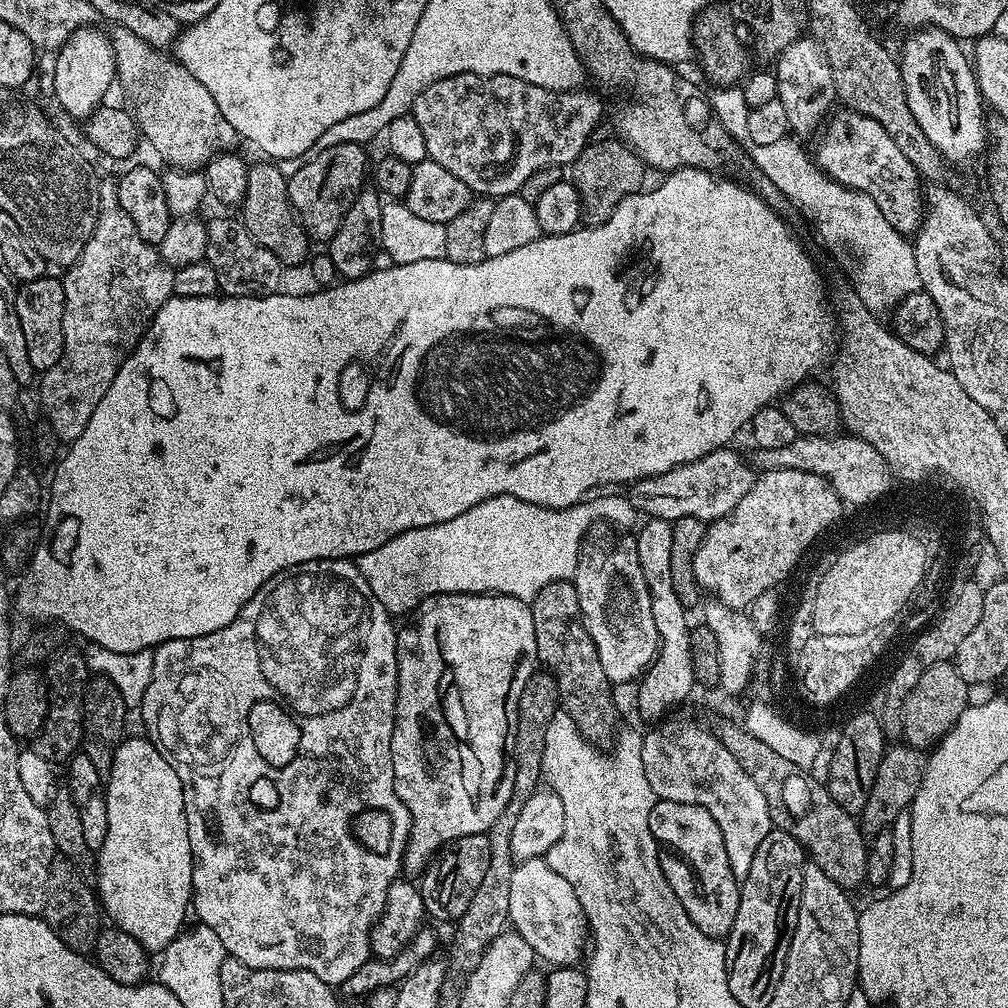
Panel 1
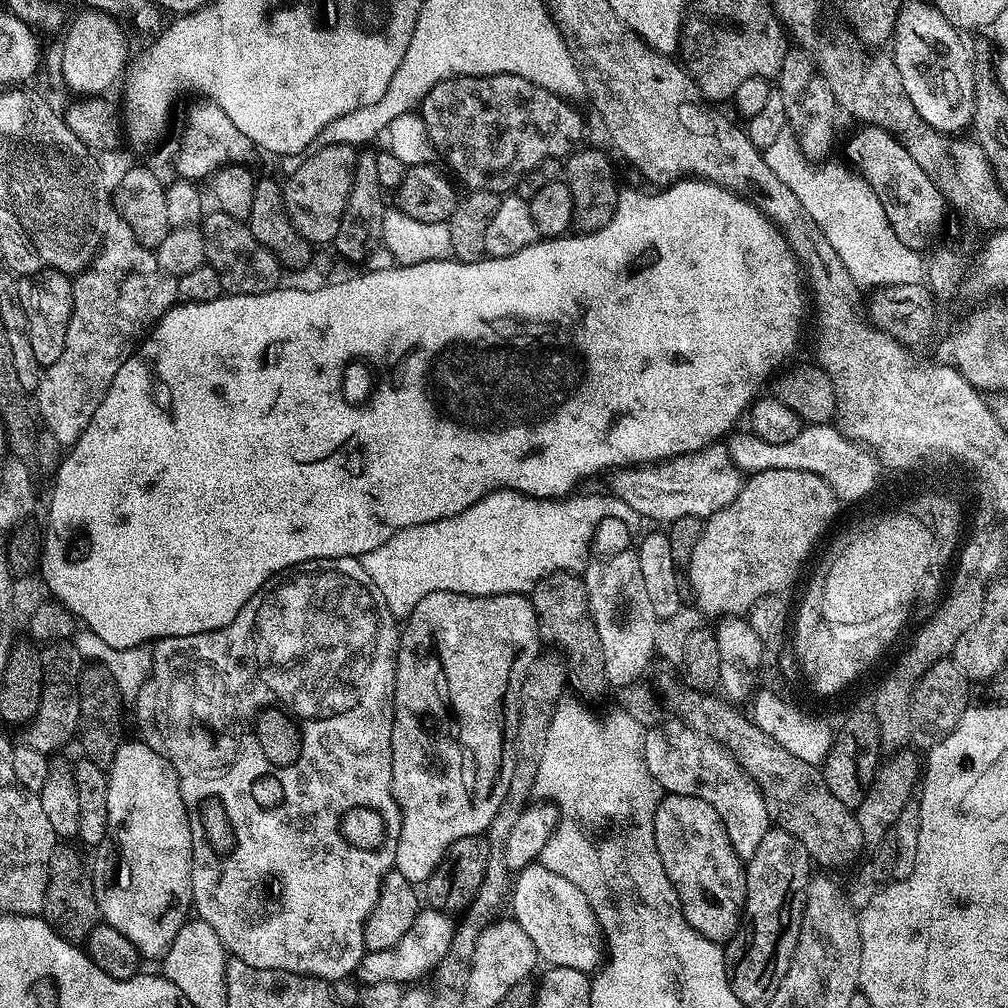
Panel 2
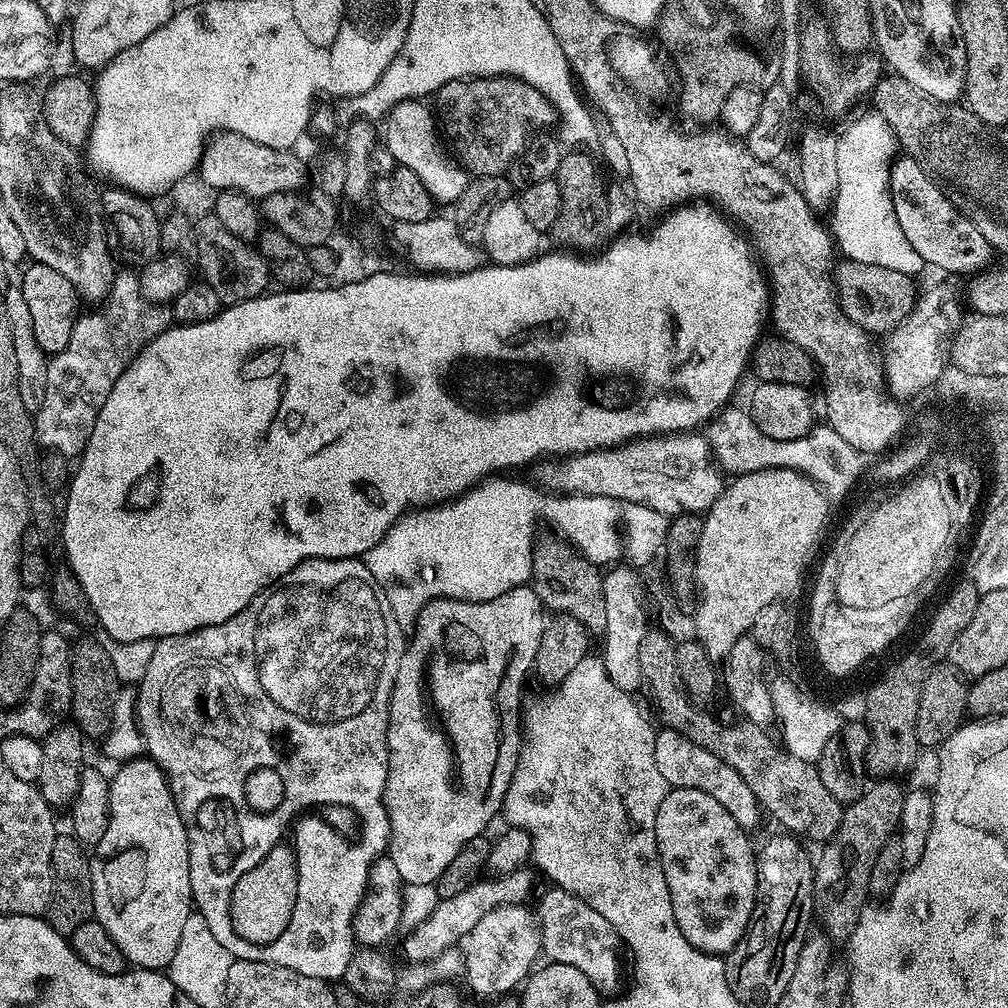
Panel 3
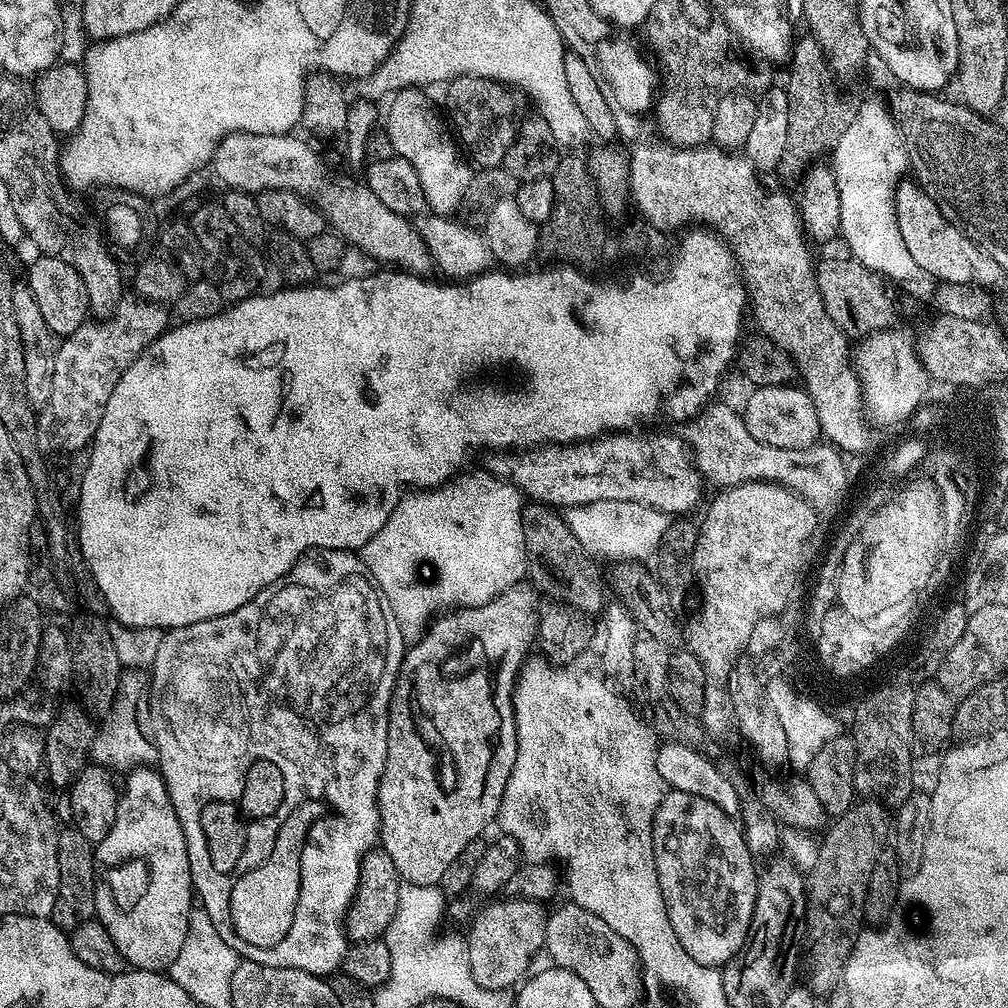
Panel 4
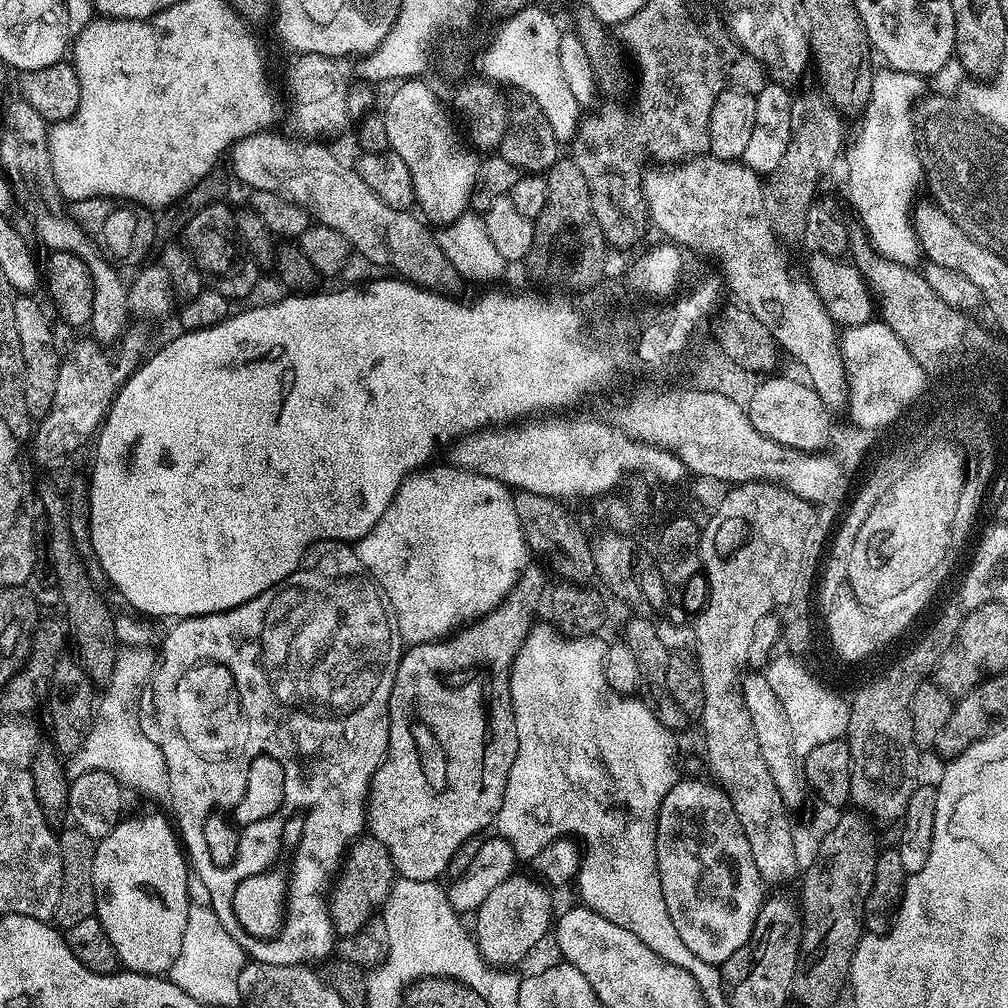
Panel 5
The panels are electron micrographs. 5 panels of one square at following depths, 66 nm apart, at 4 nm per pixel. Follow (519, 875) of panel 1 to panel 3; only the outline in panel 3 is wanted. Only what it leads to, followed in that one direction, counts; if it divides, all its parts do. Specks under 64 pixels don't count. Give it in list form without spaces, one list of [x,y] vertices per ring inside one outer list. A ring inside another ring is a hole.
[[[549,887],[549,892],[540,896],[540,912],[538,911],[538,927],[540,929],[540,946],[543,955],[553,964],[574,966],[574,970],[582,970],[586,978],[596,987],[597,992],[607,994],[620,984],[620,964],[616,955],[622,952],[620,937],[584,900],[579,900],[571,892],[563,888]]]

